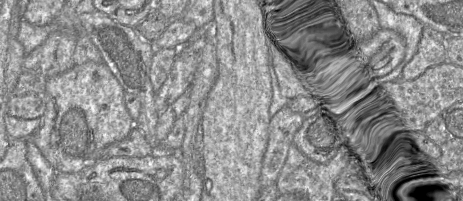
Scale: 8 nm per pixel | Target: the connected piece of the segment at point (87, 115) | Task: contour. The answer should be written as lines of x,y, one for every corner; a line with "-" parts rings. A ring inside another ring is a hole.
88,61
50,78
42,124
28,138
56,172
79,173
104,156
104,149
126,137
134,120
124,103
124,89
104,62

